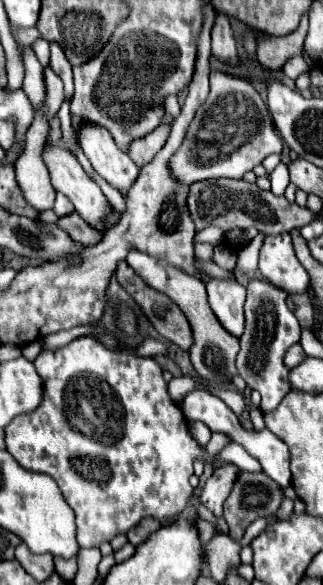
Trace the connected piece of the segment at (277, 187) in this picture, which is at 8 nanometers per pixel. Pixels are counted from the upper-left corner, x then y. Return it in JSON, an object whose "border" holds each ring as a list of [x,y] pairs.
{"border":[[[280,162],[280,164],[278,164],[278,168],[270,174],[270,182],[272,182],[272,192],[274,192],[276,196],[282,196],[282,194],[284,194],[284,190],[286,190],[286,186],[290,184],[288,168],[286,168],[286,164],[284,164],[284,162]]]}

